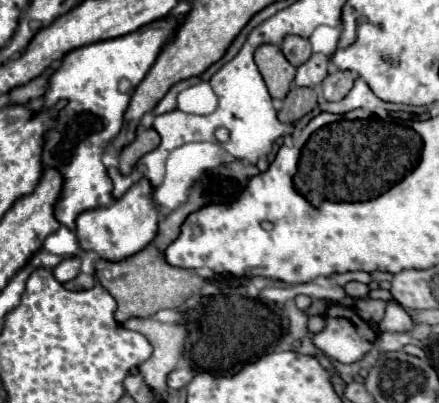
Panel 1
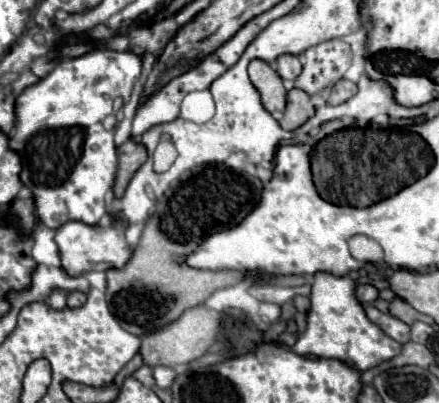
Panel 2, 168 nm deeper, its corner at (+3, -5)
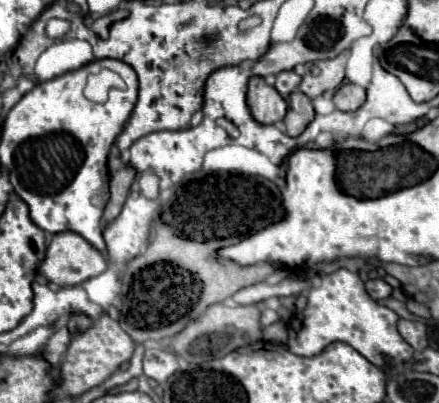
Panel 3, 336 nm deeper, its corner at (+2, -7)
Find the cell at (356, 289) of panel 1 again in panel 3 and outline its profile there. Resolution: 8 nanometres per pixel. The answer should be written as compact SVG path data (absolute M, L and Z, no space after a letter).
M376 278L376 280L368 280L368 282L366 282L366 292L368 292L374 300L384 300L384 298L390 296L392 288L390 288L390 284L386 284L384 280Z

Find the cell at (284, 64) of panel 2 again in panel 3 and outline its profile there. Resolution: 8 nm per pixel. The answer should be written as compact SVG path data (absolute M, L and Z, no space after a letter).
M290 70L290 72L280 72L280 74L276 76L276 84L274 84L274 88L280 92L282 98L288 100L290 92L294 92L294 90L298 88L300 80L302 80L302 78L300 78L294 70Z

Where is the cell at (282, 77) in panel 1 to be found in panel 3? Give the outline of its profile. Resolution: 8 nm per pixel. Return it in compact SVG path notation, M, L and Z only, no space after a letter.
M256 76L250 78L248 82L246 102L252 118L258 124L274 124L278 120L284 120L288 110L286 100L276 92L276 88L268 86L264 78L256 78Z

